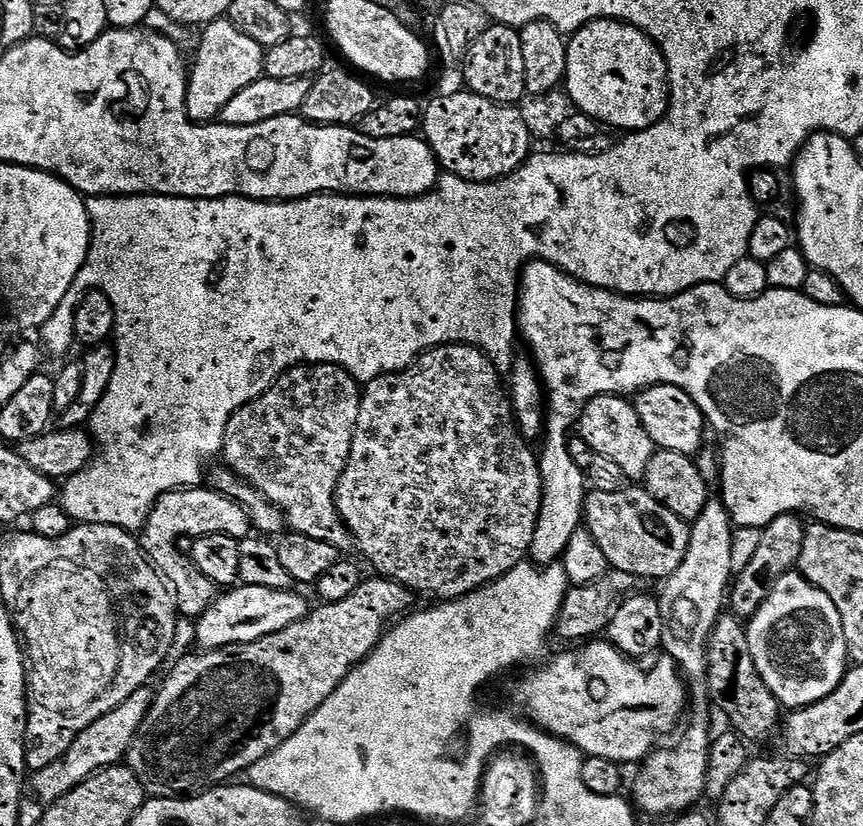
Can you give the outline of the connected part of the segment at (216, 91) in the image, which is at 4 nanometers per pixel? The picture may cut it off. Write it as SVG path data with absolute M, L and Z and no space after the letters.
M227 18L212 20L203 25L200 45L196 48L196 61L191 61L188 73L188 93L184 105L193 125L204 126L215 121L226 102L246 86L264 76L265 48L254 38L242 34Z

